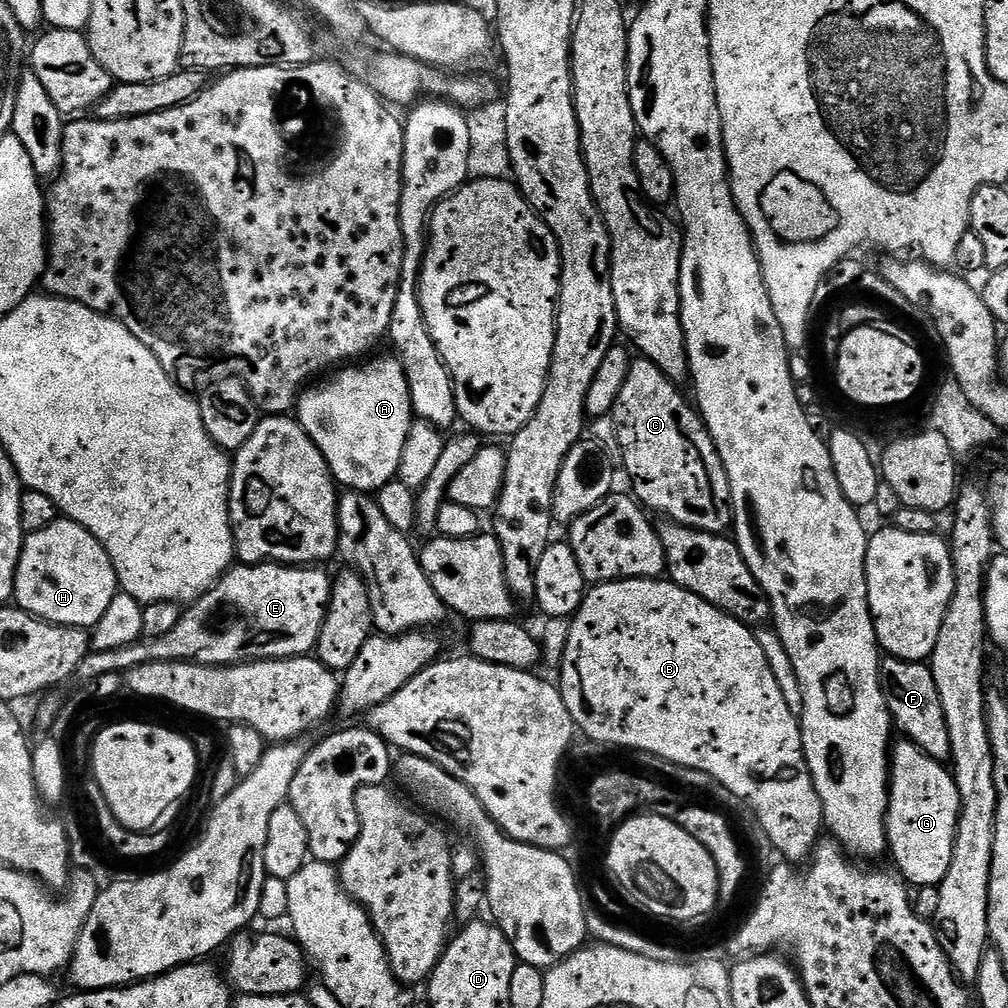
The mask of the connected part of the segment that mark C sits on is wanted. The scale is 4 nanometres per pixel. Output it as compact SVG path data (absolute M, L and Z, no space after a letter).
M643 358L633 359L626 382L622 382L622 394L618 394L618 402L612 407L610 420L616 423L616 440L620 443L624 468L632 479L631 491L645 509L653 513L661 512L673 524L685 524L687 528L697 528L703 532L727 533L734 521L730 482L724 463L699 411L691 403L688 405L676 388L679 387L668 380L666 374L654 366L654 362Z

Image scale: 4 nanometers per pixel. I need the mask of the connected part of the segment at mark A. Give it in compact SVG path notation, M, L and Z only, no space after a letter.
M389 354L371 360L364 362L369 364L341 367L332 374L337 376L329 375L329 380L317 388L305 387L298 397L294 412L308 437L315 442L318 450L326 458L328 469L332 471L332 478L337 485L354 492L375 494L382 486L397 479L402 462L402 450L406 446L408 432L414 423L414 413L406 374L399 359Z

